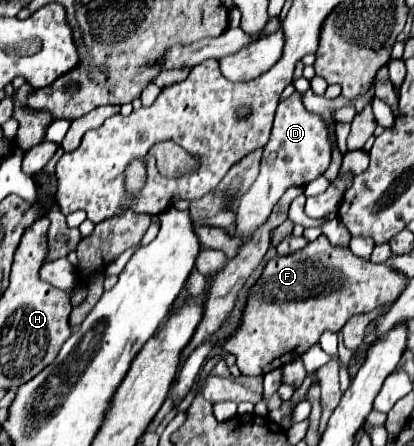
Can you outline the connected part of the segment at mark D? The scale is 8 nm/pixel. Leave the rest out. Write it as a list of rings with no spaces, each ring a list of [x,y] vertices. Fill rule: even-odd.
[[[294,92],[290,98],[282,100],[276,108],[276,118],[272,126],[272,136],[264,148],[260,176],[252,188],[242,196],[236,216],[236,232],[250,240],[252,234],[268,220],[274,204],[290,186],[306,186],[308,182],[322,176],[332,164],[332,142],[328,138],[328,128],[324,120],[310,114],[302,104],[302,94]]]

